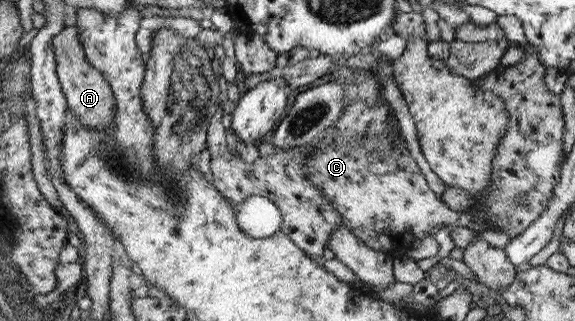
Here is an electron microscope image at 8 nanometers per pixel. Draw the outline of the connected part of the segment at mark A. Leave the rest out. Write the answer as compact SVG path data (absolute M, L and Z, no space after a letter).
M67 26L50 42L56 66L56 77L67 103L67 110L89 128L105 129L112 123L114 98L104 78L85 60L82 46L78 42L76 26Z

